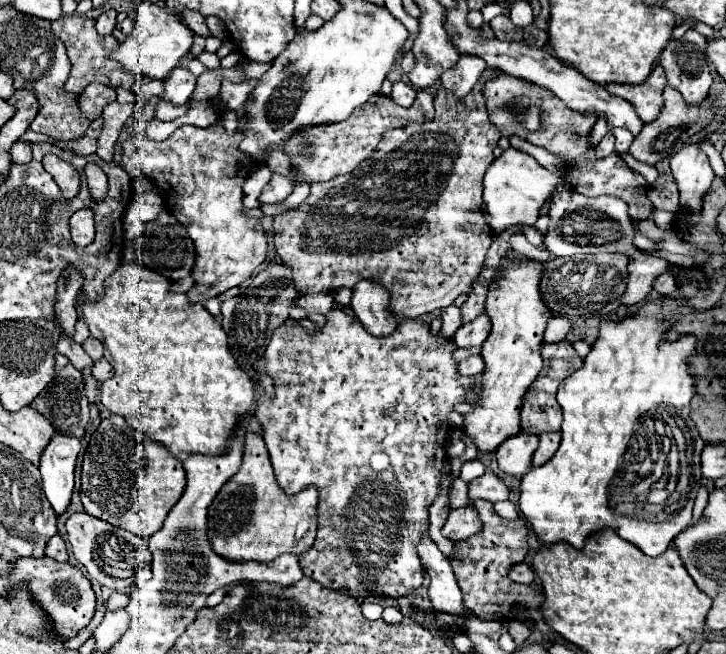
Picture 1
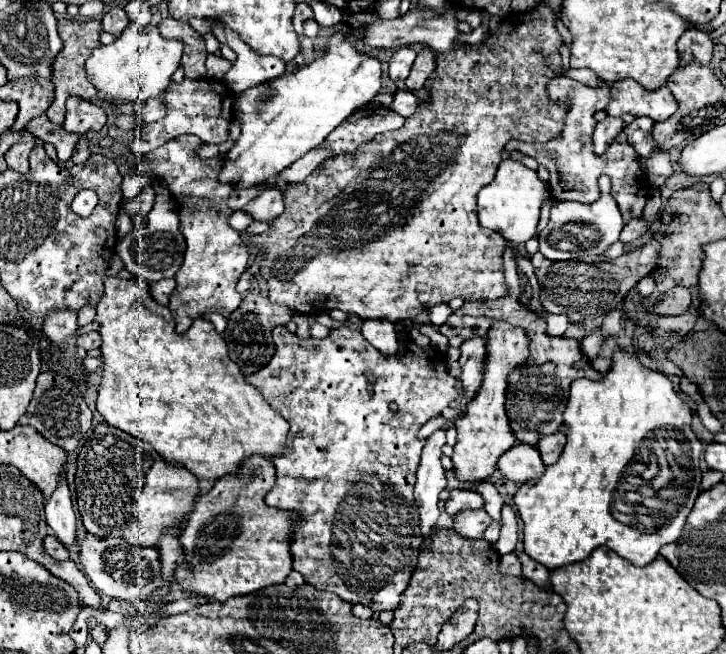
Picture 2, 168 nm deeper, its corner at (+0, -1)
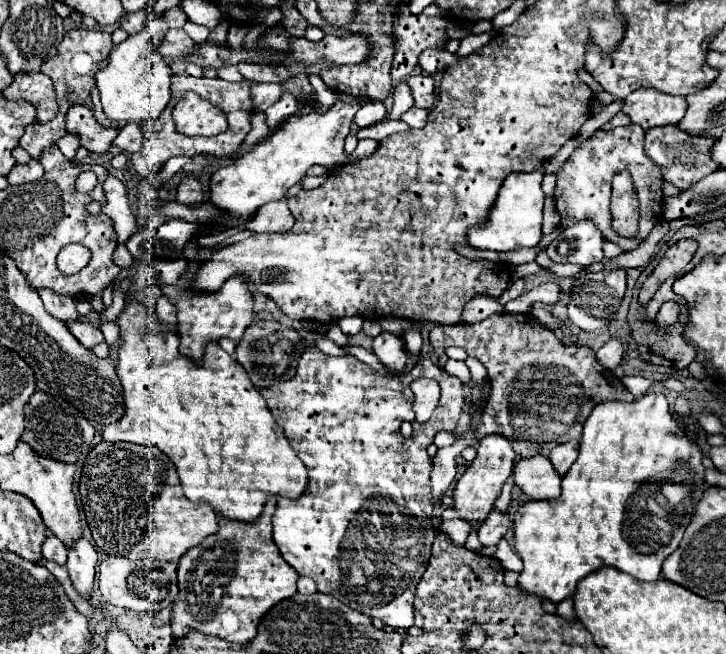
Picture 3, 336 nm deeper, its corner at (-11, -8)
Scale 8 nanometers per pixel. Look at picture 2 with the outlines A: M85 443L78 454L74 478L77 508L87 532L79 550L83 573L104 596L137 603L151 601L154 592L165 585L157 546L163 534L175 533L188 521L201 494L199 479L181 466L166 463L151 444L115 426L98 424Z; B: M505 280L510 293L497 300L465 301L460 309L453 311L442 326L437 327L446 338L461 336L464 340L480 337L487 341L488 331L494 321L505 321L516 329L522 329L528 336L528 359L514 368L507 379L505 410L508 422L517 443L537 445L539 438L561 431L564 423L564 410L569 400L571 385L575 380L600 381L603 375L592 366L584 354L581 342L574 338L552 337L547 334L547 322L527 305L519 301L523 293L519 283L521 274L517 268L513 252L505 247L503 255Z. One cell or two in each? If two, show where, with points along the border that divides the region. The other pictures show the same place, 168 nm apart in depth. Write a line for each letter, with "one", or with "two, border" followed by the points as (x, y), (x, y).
A: two, border (87, 533), (101, 538), (119, 537), (131, 546), (153, 547), (156, 549)
B: one

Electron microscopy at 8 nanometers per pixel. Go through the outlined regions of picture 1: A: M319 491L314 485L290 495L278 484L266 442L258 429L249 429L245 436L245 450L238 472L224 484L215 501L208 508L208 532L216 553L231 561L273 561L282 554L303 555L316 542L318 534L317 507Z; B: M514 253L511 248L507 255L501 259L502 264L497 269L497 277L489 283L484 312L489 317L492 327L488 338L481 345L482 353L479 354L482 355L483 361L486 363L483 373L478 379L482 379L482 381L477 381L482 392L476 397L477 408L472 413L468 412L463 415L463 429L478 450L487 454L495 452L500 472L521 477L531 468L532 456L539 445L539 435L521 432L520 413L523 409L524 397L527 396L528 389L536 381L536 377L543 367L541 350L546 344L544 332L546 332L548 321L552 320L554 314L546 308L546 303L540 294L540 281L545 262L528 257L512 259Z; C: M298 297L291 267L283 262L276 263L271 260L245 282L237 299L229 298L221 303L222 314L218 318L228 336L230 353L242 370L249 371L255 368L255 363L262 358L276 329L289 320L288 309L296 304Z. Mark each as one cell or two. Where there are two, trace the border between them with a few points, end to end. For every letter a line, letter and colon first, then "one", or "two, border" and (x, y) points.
A: one
B: two, border (521, 432), (508, 436), (495, 451)
C: one

